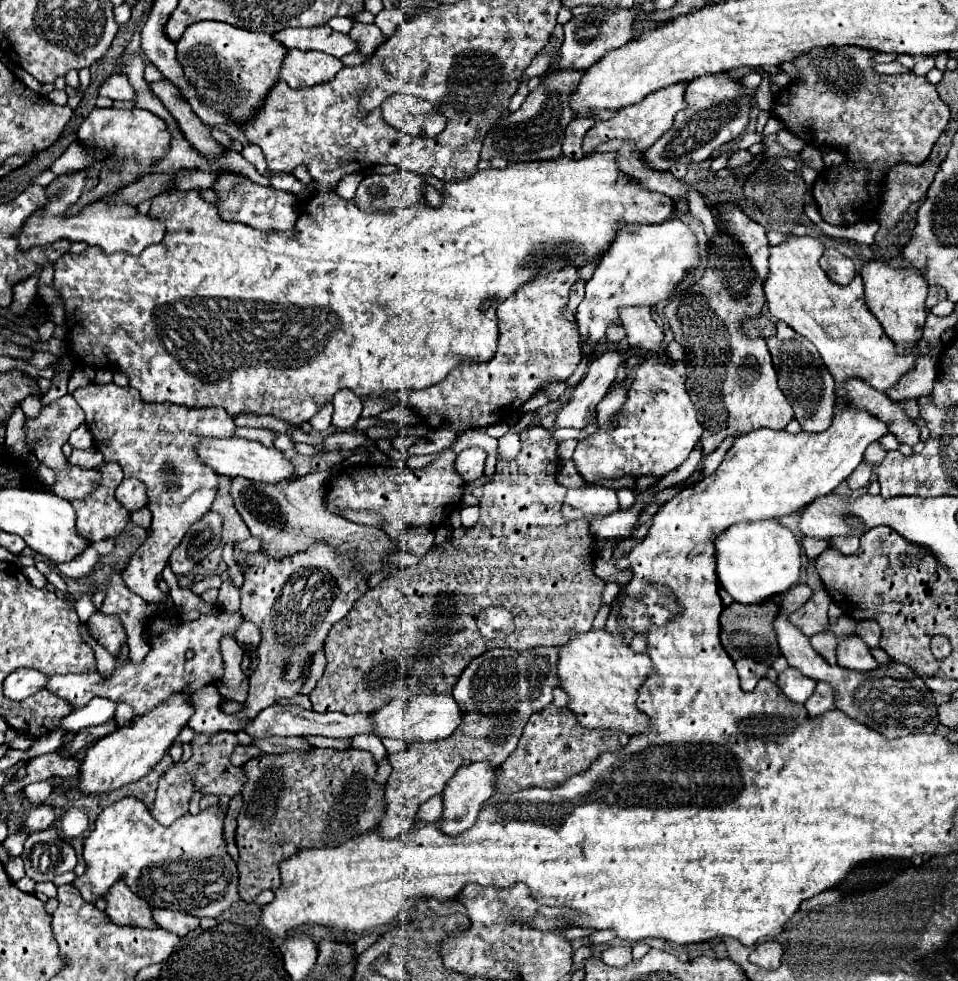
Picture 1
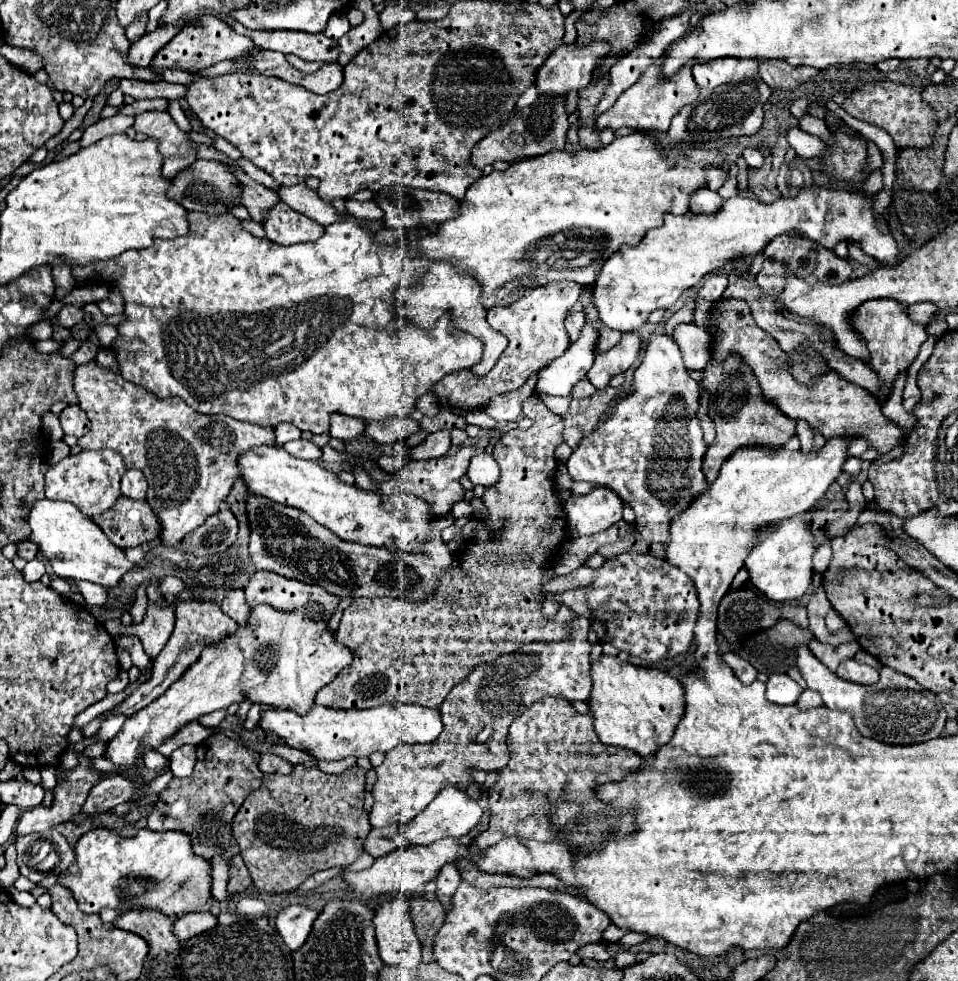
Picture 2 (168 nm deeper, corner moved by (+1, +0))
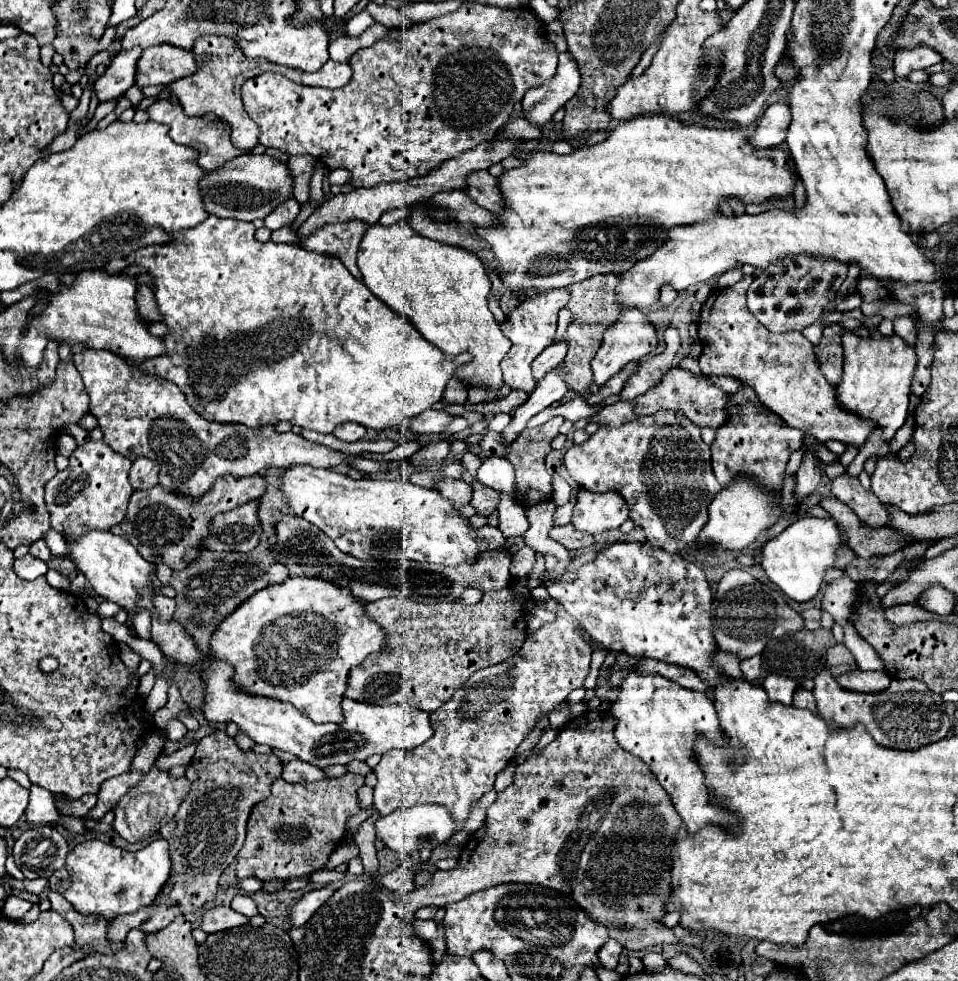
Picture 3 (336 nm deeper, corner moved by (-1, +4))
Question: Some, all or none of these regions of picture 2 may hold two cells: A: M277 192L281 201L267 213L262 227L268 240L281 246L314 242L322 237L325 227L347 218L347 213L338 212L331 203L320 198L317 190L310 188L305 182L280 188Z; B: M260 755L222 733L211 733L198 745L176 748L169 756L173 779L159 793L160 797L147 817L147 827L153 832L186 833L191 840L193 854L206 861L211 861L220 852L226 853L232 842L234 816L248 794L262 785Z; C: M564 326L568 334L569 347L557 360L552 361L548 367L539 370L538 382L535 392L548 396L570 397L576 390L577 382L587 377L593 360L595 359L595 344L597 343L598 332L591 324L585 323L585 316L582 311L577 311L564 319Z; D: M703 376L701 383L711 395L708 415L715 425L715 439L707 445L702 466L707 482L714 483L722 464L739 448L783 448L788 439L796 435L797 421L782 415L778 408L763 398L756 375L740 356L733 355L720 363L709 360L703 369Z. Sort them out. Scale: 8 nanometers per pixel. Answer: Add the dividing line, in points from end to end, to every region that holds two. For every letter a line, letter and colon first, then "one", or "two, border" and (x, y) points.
A: two, border (281, 201), (283, 200), (293, 209), (300, 211), (325, 226)
B: two, border (195, 745), (195, 763), (191, 773), (188, 776), (173, 778)
C: two, border (585, 323), (578, 337), (569, 345)
D: one

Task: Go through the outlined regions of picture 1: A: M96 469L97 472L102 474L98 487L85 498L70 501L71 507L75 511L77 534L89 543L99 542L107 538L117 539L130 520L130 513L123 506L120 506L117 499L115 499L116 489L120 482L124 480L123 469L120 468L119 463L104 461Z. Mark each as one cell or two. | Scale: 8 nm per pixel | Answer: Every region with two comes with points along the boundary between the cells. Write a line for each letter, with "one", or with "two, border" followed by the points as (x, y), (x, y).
A: one

